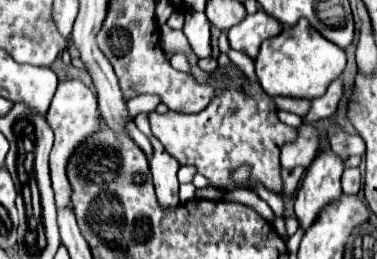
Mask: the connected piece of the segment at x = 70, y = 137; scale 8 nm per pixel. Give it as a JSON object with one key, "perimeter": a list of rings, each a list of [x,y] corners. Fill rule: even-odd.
{"perimeter":[[[60,81],[58,89],[54,93],[52,105],[48,109],[48,123],[54,129],[54,147],[50,153],[50,177],[52,177],[52,189],[56,197],[56,207],[64,209],[70,207],[72,189],[66,177],[68,159],[74,155],[74,149],[78,149],[78,141],[86,141],[86,135],[94,135],[100,129],[100,113],[98,113],[98,99],[96,95],[82,83],[82,81]]]}

